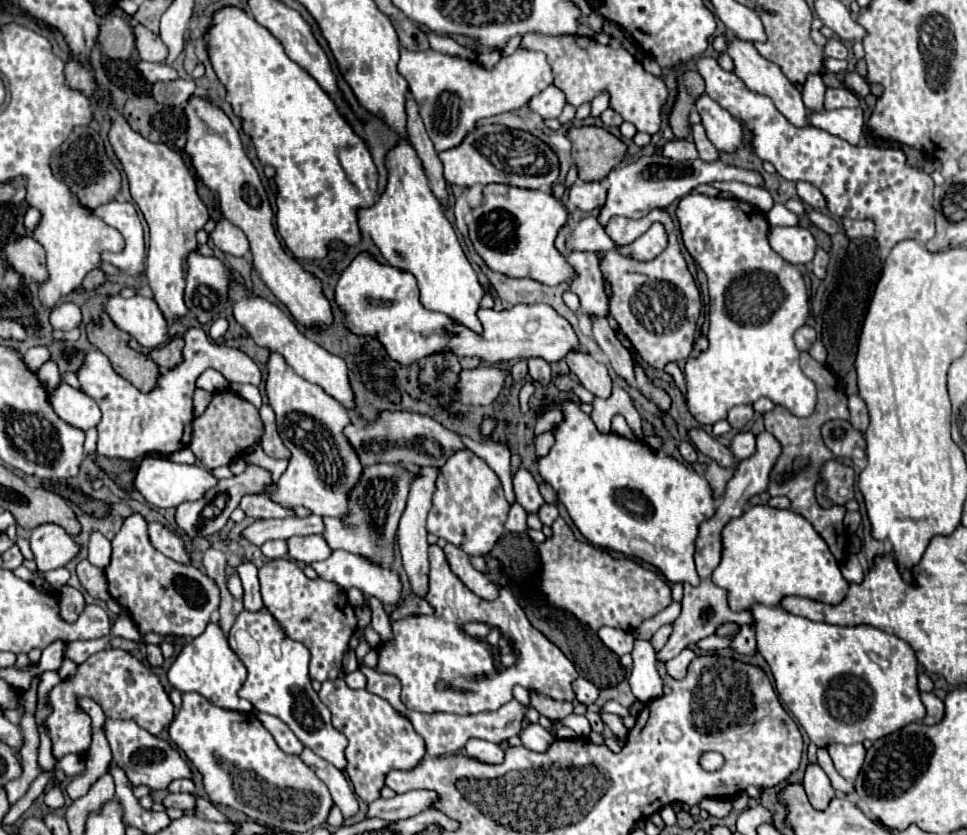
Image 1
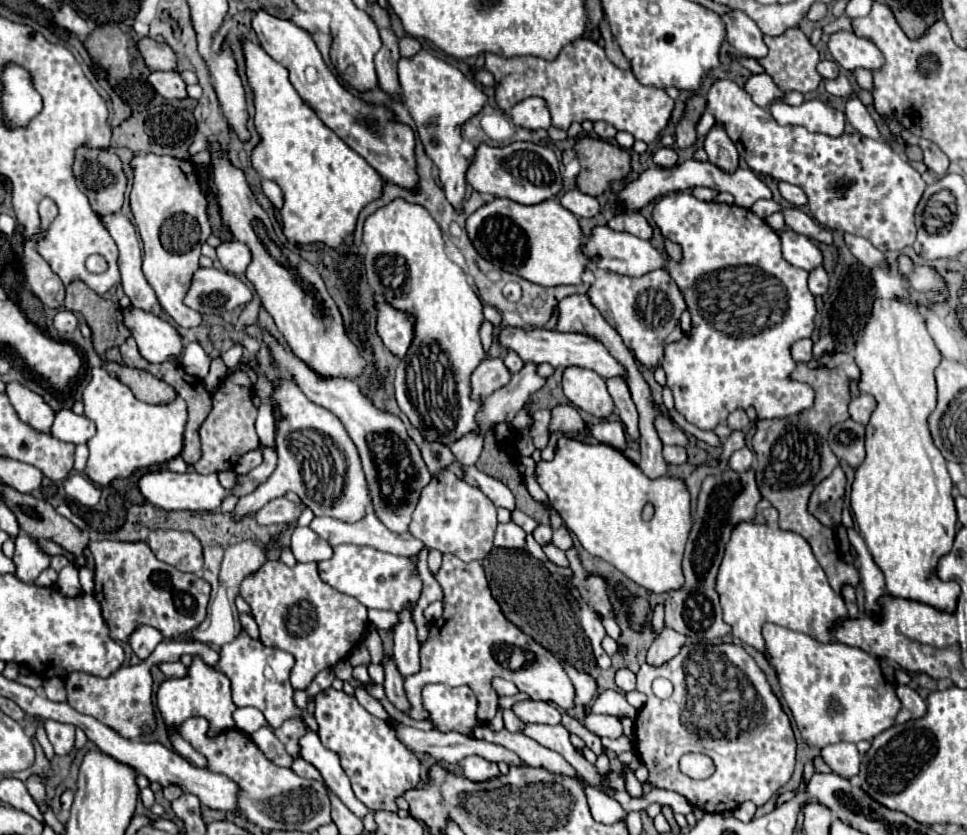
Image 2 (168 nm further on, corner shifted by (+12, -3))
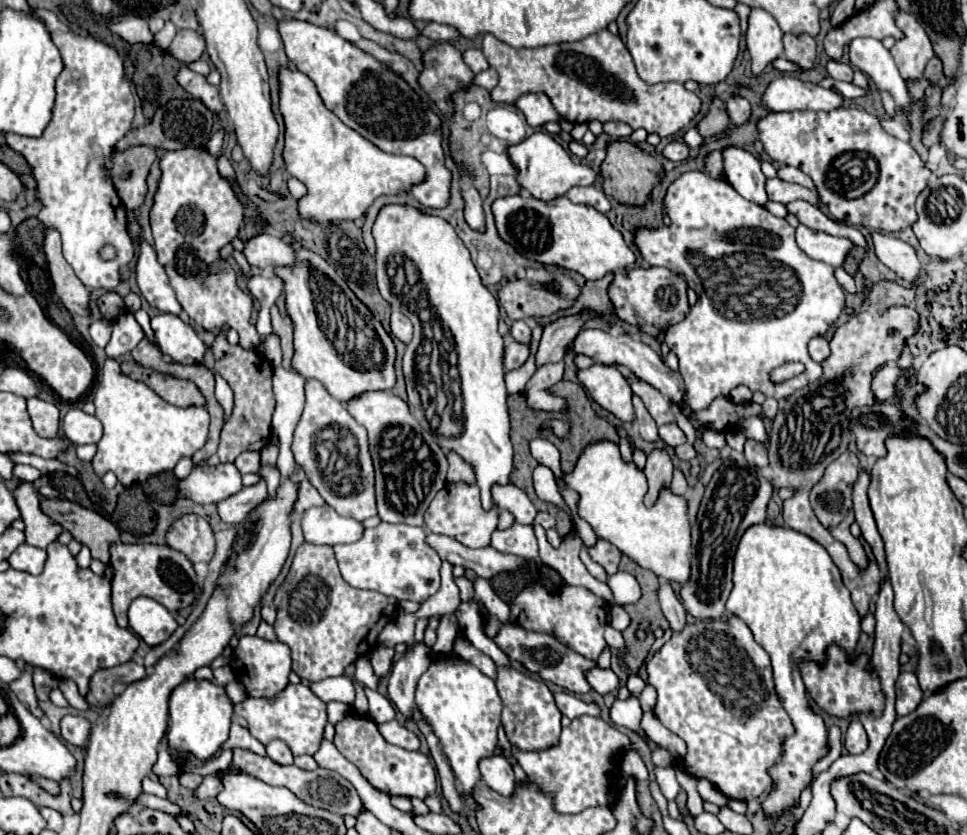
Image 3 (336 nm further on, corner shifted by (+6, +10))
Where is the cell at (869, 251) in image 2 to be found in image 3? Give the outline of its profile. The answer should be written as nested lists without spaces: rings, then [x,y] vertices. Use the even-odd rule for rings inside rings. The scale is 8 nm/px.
[[[872,233],[872,243],[874,243],[874,251],[878,259],[888,269],[892,269],[900,279],[908,283],[916,283],[920,279],[922,265],[912,245],[882,233]]]

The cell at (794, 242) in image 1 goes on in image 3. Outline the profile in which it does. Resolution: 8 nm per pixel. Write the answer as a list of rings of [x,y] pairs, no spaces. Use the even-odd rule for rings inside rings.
[[[798,225],[796,243],[810,259],[828,263],[832,267],[842,267],[846,261],[846,255],[854,247],[854,243],[844,237],[832,237],[824,231],[808,229],[806,225]]]

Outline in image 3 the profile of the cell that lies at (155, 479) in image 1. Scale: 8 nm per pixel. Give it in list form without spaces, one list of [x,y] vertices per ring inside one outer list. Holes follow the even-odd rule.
[[[224,463],[224,465],[196,465],[192,469],[192,473],[188,475],[188,479],[180,481],[180,493],[184,497],[190,497],[196,503],[218,503],[222,499],[228,499],[230,495],[238,493],[242,489],[242,475],[240,471],[234,467],[234,463]]]

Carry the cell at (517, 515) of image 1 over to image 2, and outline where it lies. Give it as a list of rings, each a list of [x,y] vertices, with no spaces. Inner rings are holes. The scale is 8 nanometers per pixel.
[[[514,522],[498,524],[494,544],[500,548],[524,548],[524,536],[526,532]]]

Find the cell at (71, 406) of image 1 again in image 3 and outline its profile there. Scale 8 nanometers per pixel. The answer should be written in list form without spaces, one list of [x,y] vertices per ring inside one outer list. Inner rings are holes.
[[[70,409],[62,419],[62,429],[74,447],[98,443],[102,437],[102,423],[96,417],[86,415],[82,409]]]

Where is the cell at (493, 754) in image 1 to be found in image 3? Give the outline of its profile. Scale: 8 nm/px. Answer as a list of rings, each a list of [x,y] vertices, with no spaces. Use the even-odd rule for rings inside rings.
[[[494,755],[490,759],[482,759],[480,761],[480,773],[484,783],[494,789],[496,793],[510,797],[516,789],[516,781],[514,781],[514,771],[512,765],[502,757],[502,755]]]

